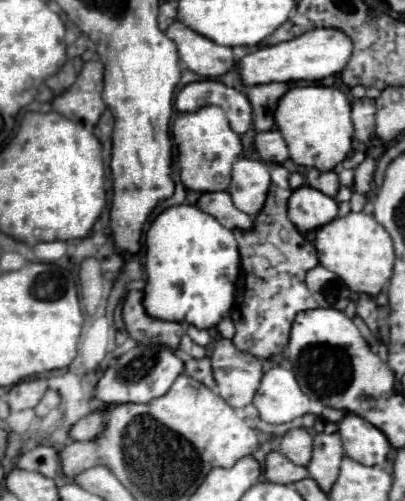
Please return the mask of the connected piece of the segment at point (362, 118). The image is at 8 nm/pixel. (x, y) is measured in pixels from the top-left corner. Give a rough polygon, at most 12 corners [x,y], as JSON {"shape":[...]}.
{"shape":[[353,100],[355,138],[369,142],[375,134],[375,104]]}

